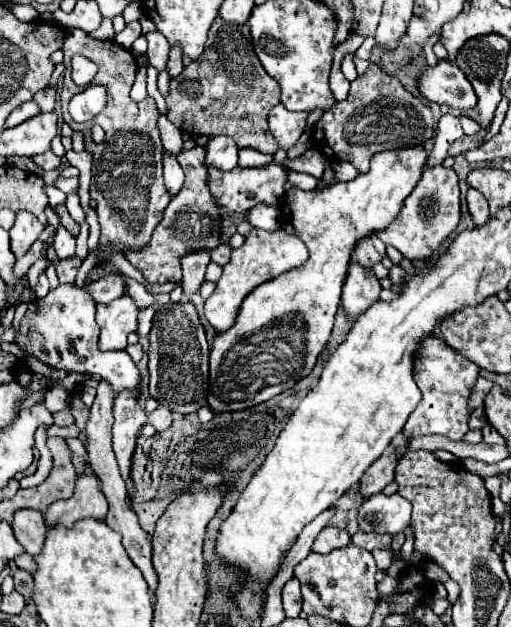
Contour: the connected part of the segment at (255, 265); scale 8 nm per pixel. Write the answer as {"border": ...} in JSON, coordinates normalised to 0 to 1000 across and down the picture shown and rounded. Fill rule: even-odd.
{"border":[[[493,364],[485,373],[477,373],[477,389],[470,396],[454,399],[454,411],[438,424],[438,434],[434,434],[431,447],[423,450],[419,469],[403,478],[403,488],[399,488],[403,510],[427,530],[450,523],[458,517],[458,507],[462,507],[466,491],[470,491],[474,478],[481,475],[481,469],[489,469],[513,450],[524,450],[524,447],[548,440],[552,434],[587,424],[599,411],[603,411],[603,396],[595,392],[595,386],[583,376],[564,373],[556,364],[544,364],[540,370]]]}

